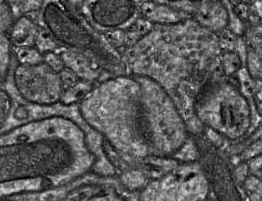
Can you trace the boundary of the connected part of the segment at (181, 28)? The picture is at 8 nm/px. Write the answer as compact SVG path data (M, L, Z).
M193 17L175 24L154 24L152 30L131 47L121 50L130 67L132 75L147 76L157 83L170 96L174 105L183 119L190 136L199 136L205 133L205 124L199 119L195 111L195 105L204 90L212 84L225 82L222 54L224 51L219 44L218 34L199 24Z

